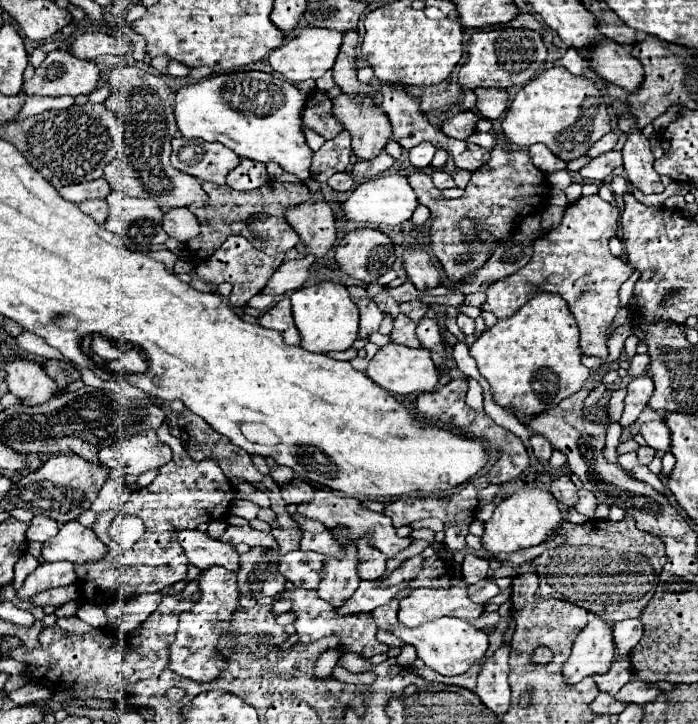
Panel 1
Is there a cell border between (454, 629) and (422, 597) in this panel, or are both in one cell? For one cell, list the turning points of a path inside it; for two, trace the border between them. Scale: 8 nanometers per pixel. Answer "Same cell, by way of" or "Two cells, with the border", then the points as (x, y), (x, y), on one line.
Two cells, with the border (399, 623), (404, 624), (406, 627), (409, 628), (416, 628), (421, 627), (423, 624), (444, 617), (455, 617), (464, 620), (469, 624), (474, 625)

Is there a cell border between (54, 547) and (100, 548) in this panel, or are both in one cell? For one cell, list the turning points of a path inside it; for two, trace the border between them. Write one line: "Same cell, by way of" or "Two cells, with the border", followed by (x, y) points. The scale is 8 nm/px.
Same cell, by way of (61, 543)

